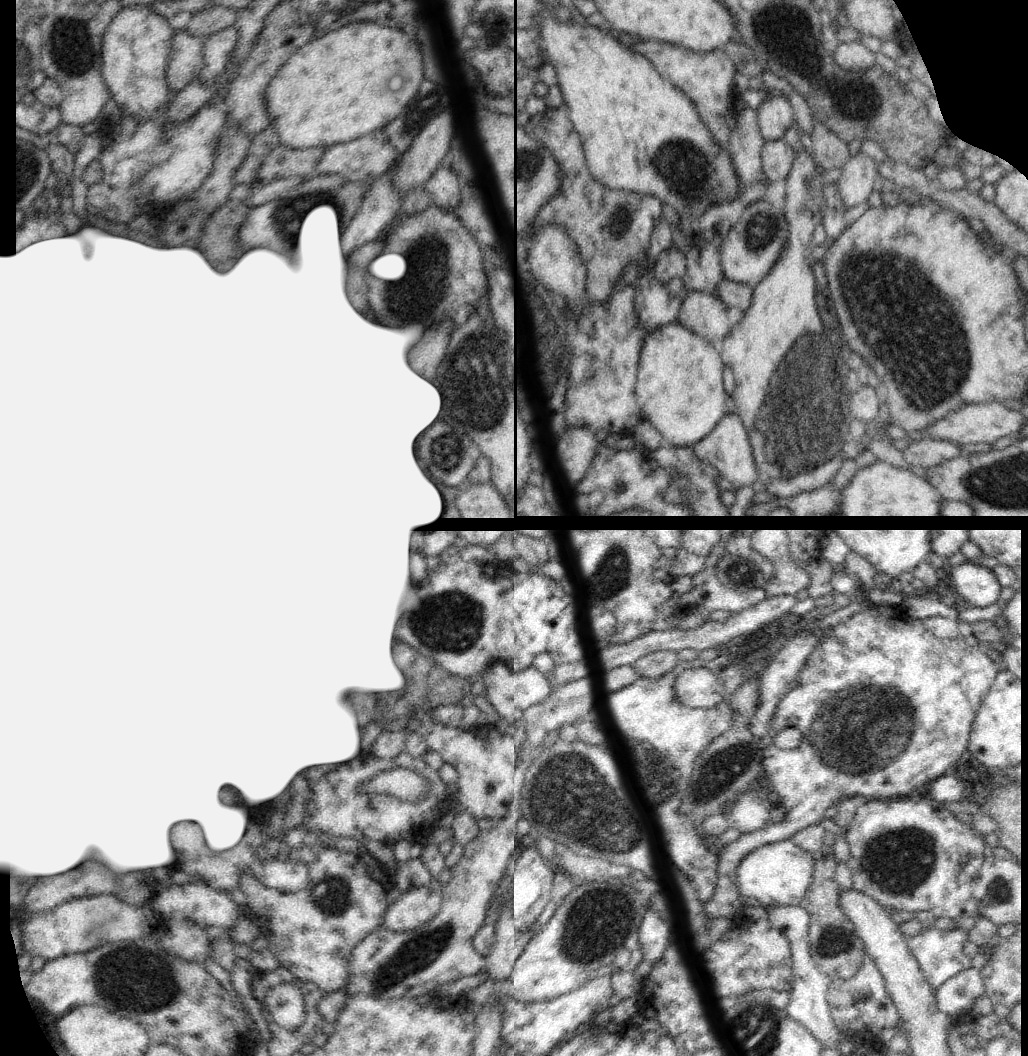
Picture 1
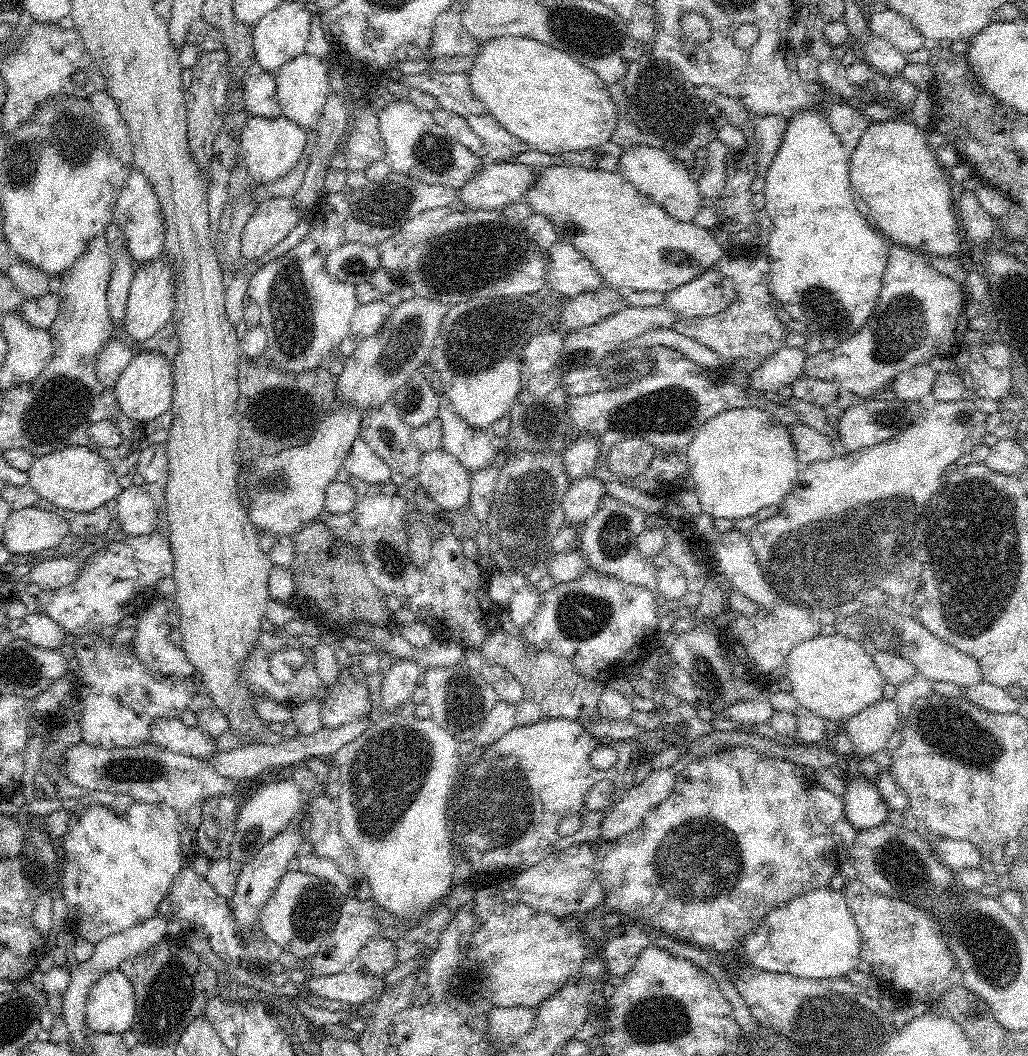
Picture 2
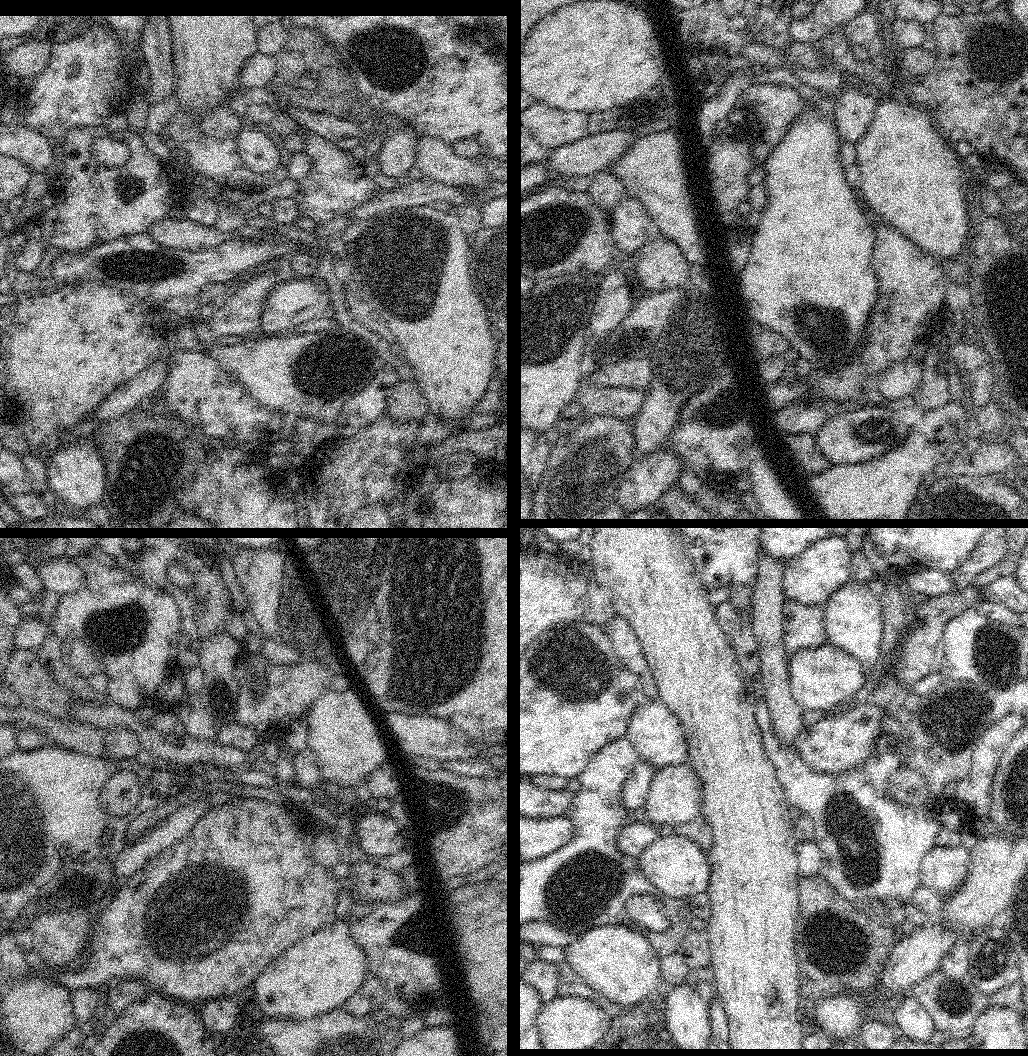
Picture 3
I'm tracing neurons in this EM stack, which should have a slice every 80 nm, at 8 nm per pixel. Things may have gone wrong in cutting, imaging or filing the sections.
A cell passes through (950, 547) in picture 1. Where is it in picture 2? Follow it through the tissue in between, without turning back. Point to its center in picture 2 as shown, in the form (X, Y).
(867, 733)

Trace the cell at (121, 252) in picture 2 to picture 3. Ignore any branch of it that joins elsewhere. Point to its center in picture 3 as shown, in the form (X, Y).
(634, 795)

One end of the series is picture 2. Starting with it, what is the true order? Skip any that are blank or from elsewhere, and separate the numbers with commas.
2, 3, 1

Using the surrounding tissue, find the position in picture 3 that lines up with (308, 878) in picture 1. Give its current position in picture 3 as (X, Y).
(125, 166)

